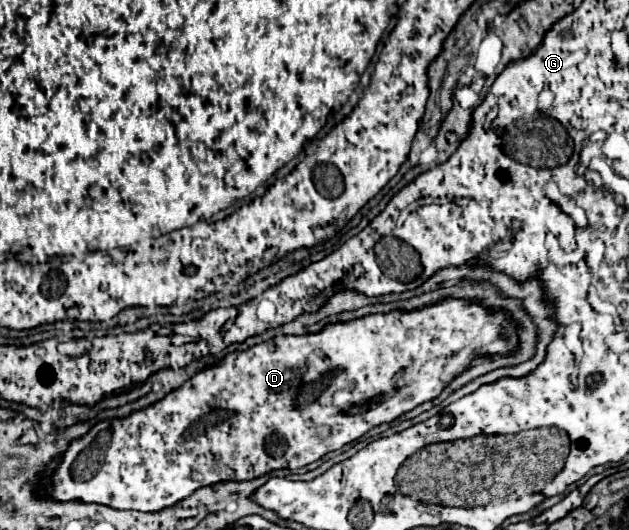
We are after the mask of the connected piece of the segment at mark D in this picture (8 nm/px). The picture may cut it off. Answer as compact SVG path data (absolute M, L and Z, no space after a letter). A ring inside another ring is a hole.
M446 297L444 301L438 301L434 305L420 307L420 309L414 309L414 311L396 309L396 311L390 311L390 313L370 313L370 315L364 315L364 317L354 319L354 321L328 323L318 333L280 335L280 337L272 339L274 351L270 349L270 341L258 343L258 345L254 345L254 347L250 347L246 351L232 351L226 357L222 357L216 365L198 371L192 379L188 379L182 387L170 391L164 399L160 399L160 401L156 401L156 403L152 403L152 405L148 405L144 409L132 411L124 419L100 421L84 437L72 439L68 449L64 451L58 467L52 473L42 471L38 475L38 485L34 487L34 495L40 497L40 499L48 497L48 499L54 499L54 501L60 501L60 503L82 501L82 503L106 505L106 507L112 507L112 509L136 509L136 511L144 511L144 513L156 513L156 511L172 507L178 501L190 497L200 487L208 487L208 485L222 483L222 481L250 481L250 479L258 479L258 477L262 477L262 475L266 475L270 471L276 471L276 469L300 469L300 467L304 467L304 465L308 465L312 461L318 461L328 451L338 451L344 445L356 441L358 437L368 433L372 427L376 427L380 423L390 423L390 421L398 419L400 415L412 411L420 403L434 401L454 377L462 375L470 367L472 359L476 359L476 357L500 357L500 355L506 357L510 353L516 353L518 347L520 347L518 329L520 329L520 323L518 323L518 319L514 319L514 315L508 309L492 311L490 307L484 307L482 303L478 303L478 299ZM340 391L344 391L346 397L336 397ZM380 395L384 395L384 399L380 403L370 405L370 409L366 413L362 413L362 415L344 415L342 413L352 405L360 405L360 403L370 401L370 399L380 397ZM322 427L328 429L326 437L320 435Z

